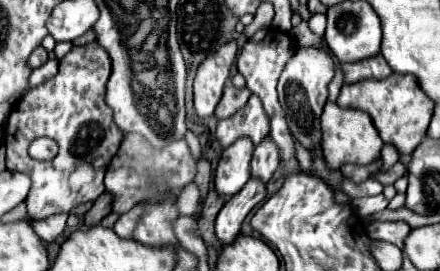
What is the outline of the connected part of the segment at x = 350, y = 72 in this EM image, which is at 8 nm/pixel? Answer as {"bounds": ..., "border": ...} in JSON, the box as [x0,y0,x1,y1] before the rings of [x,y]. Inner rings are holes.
{"bounds":[341,54,393,84],"border":[[[381,54],[373,56],[373,58],[367,58],[367,60],[361,60],[361,62],[343,64],[341,68],[343,68],[345,84],[355,84],[359,80],[369,80],[369,78],[383,80],[393,72]]]}

